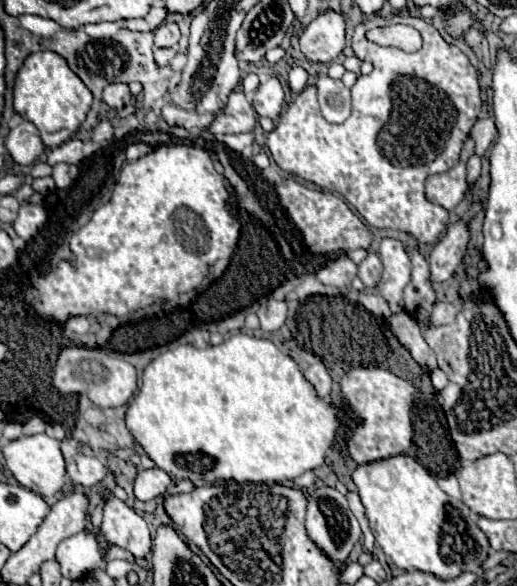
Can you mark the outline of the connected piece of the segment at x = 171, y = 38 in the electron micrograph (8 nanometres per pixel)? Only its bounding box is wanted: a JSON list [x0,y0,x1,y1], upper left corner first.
[155,22,181,48]

